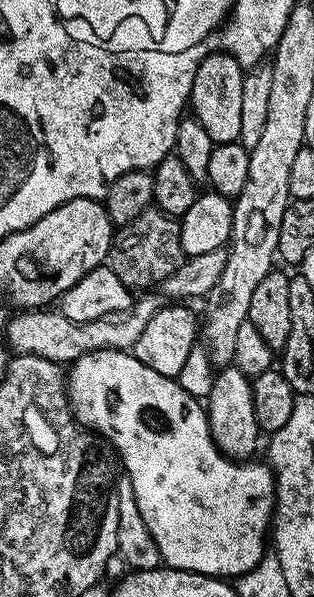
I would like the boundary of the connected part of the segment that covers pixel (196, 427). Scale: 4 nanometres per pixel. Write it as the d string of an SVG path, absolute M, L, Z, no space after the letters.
M95 351L78 357L75 363L71 364L67 372L68 398L72 404L72 410L79 422L90 431L95 431L103 439L111 443L112 448L119 455L126 478L132 482L134 497L138 501L138 507L142 512L143 520L151 531L151 536L158 545L161 560L167 566L183 571L193 571L203 575L214 575L217 577L239 577L250 570L254 570L259 561L266 554L264 539L269 538L270 528L274 523L274 512L276 509L276 477L272 474L272 468L267 462L261 461L237 461L229 459L218 449L218 445L212 440L210 425L208 423L208 412L201 400L186 393L173 376L154 373L150 365L142 365L136 356L128 351Z

